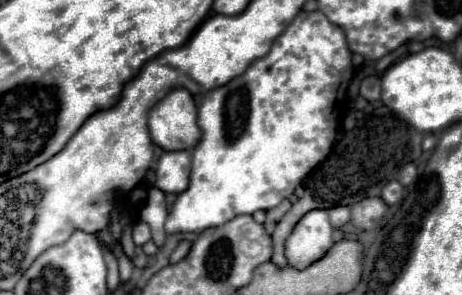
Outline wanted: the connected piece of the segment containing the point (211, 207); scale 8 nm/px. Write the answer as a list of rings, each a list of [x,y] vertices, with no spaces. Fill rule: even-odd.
[[[314,10],[314,12],[298,12],[296,18],[290,22],[290,26],[274,40],[270,52],[258,60],[254,60],[248,70],[236,78],[232,78],[228,84],[210,90],[198,110],[198,126],[202,130],[202,136],[198,140],[198,144],[192,150],[192,168],[190,168],[190,182],[188,188],[176,196],[176,202],[166,218],[166,234],[186,234],[186,232],[194,232],[200,234],[206,228],[214,228],[214,226],[222,226],[224,222],[242,216],[242,214],[254,214],[256,210],[270,210],[274,206],[278,206],[284,198],[294,194],[294,188],[306,178],[306,174],[310,174],[310,170],[314,170],[314,166],[318,166],[318,162],[322,162],[322,158],[326,158],[326,154],[330,152],[330,146],[334,144],[336,138],[336,110],[338,104],[342,102],[342,98],[348,92],[350,80],[354,74],[354,66],[350,60],[350,48],[346,44],[346,36],[342,32],[342,28],[334,26],[322,12]]]

